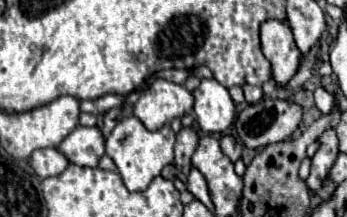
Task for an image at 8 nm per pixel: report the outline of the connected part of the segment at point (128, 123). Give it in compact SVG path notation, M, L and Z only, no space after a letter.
M122 118L112 134L106 138L106 156L110 156L118 168L118 174L122 176L126 188L130 192L144 190L152 178L156 178L164 166L174 162L174 132L170 126L162 126L156 132L146 130L146 126L134 118Z

